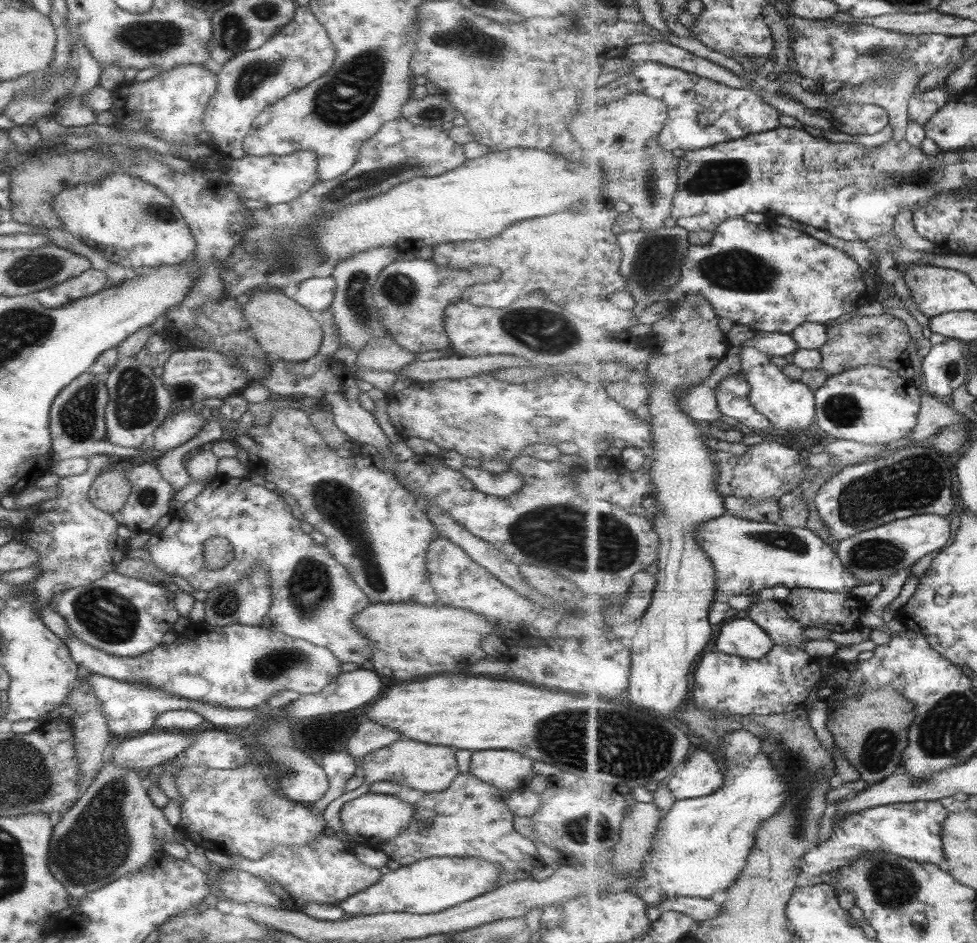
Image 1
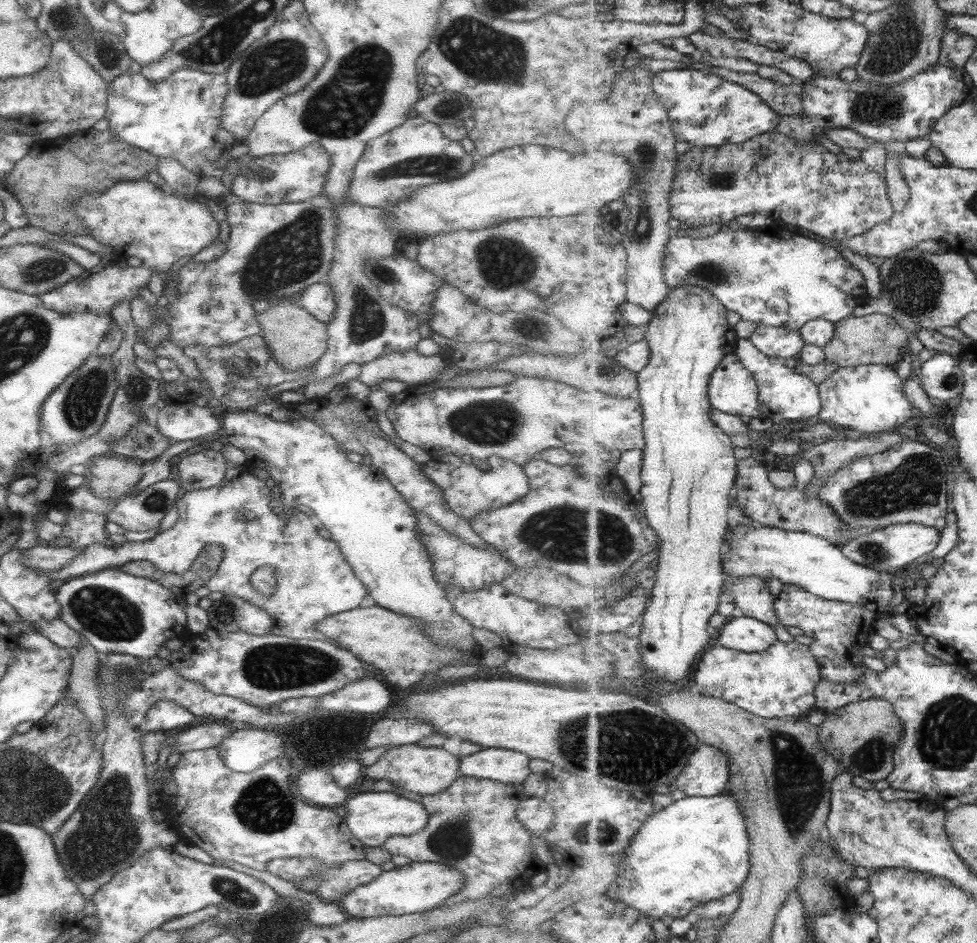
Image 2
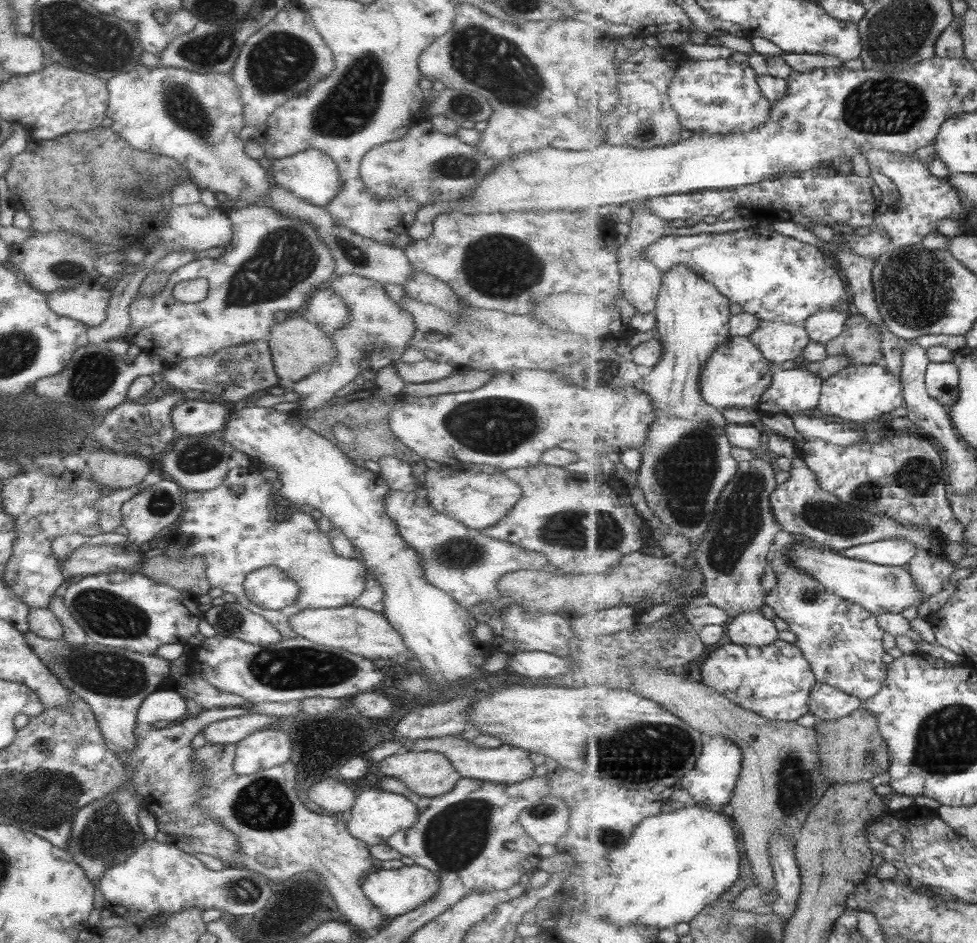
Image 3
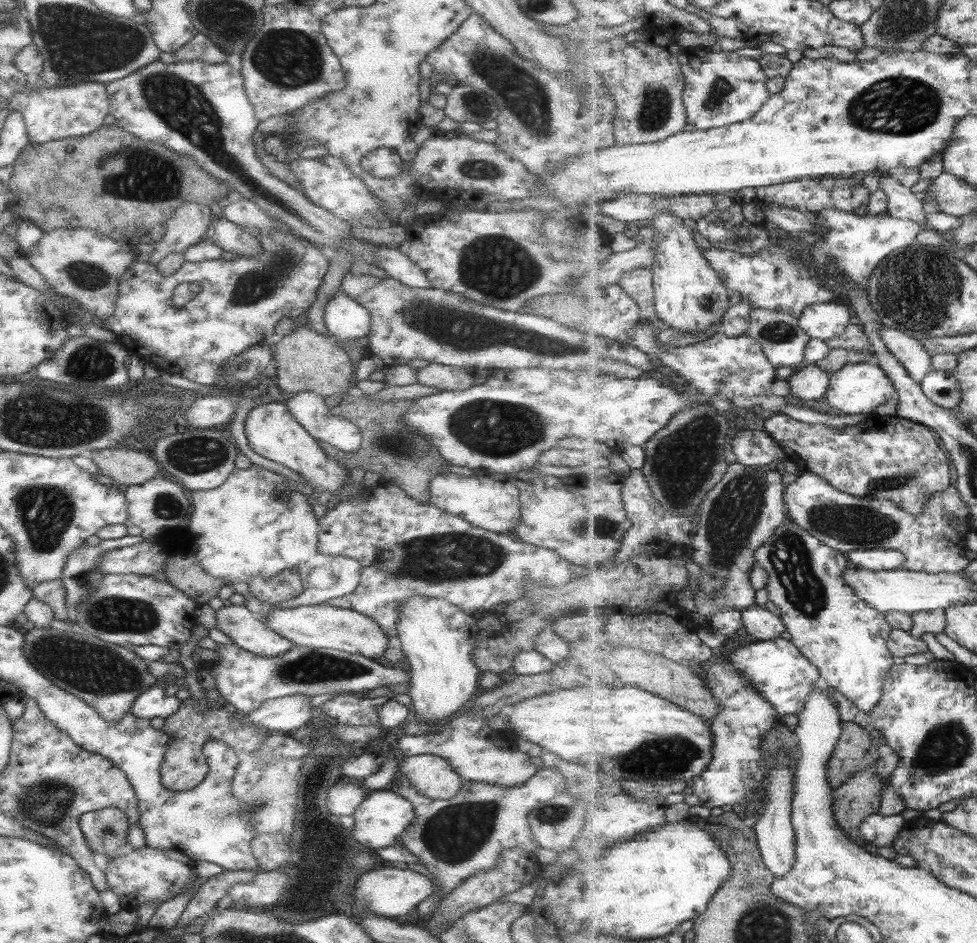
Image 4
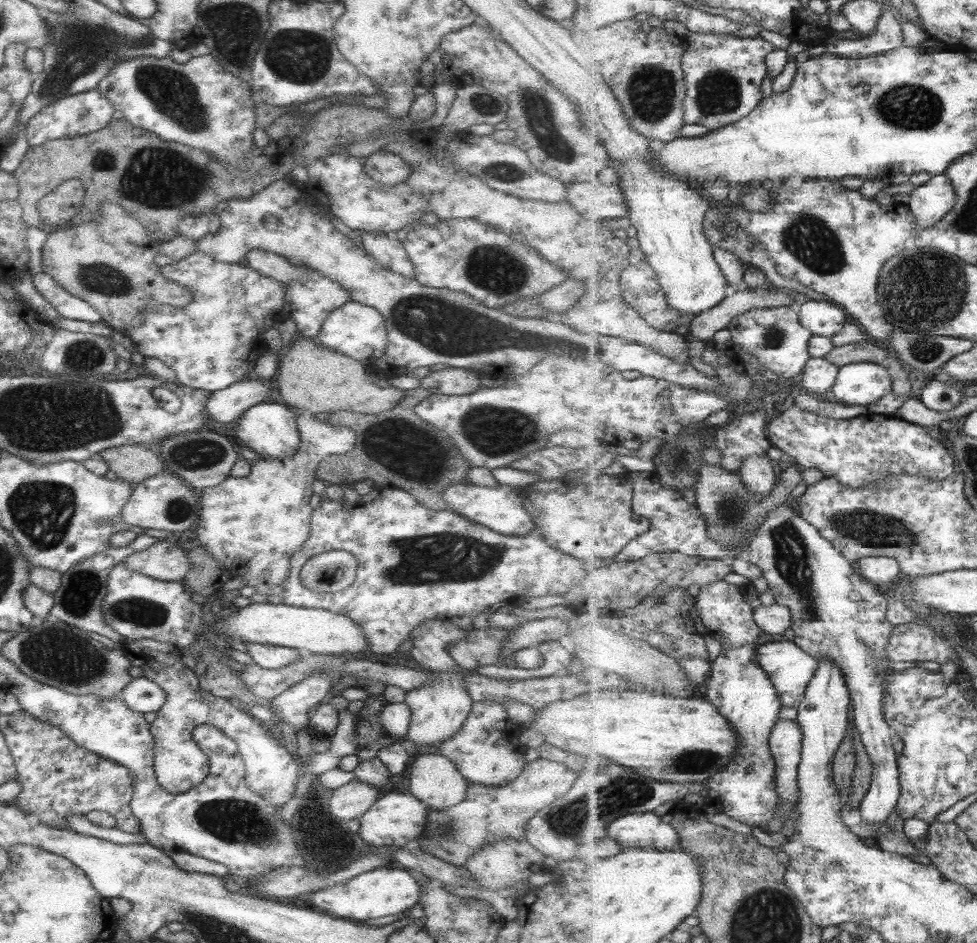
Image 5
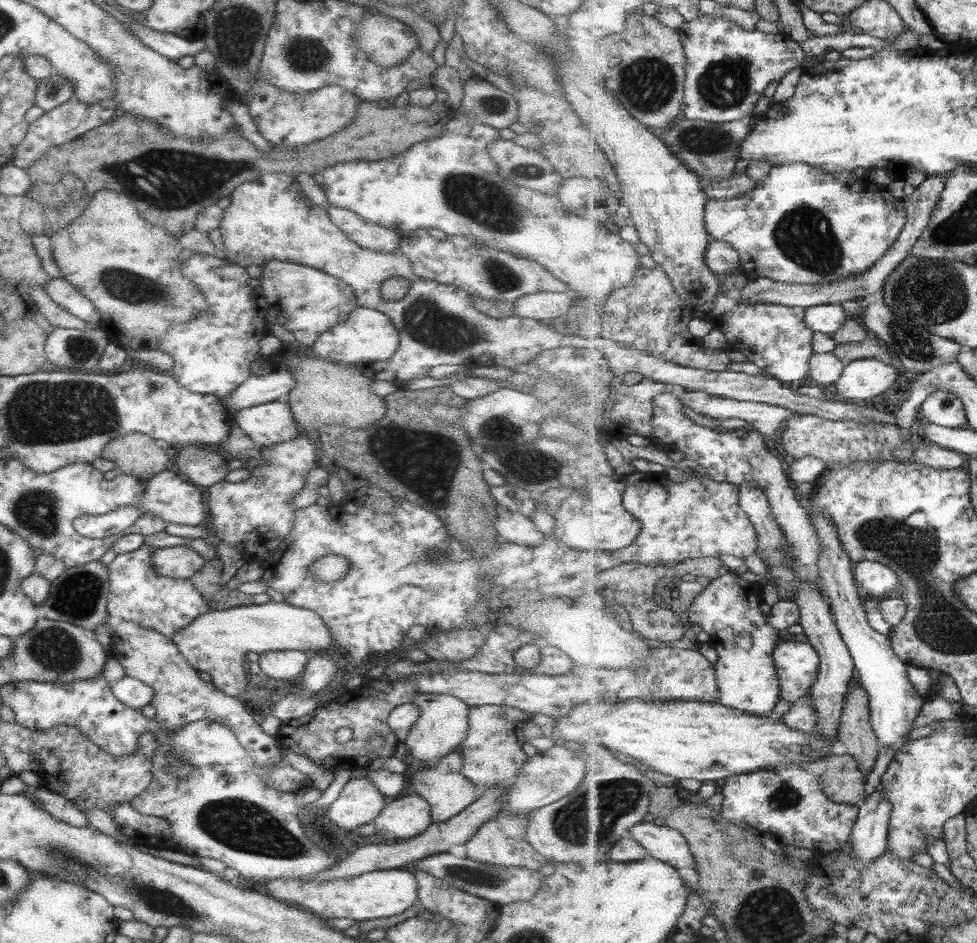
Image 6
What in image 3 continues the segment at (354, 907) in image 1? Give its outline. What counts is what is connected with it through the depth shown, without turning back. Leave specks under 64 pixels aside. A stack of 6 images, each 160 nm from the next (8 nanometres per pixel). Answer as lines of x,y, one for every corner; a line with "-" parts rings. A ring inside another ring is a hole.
415,864
390,870
375,868
361,879
360,887
363,896
373,904
379,914
385,919
390,919
417,908
436,894
438,876

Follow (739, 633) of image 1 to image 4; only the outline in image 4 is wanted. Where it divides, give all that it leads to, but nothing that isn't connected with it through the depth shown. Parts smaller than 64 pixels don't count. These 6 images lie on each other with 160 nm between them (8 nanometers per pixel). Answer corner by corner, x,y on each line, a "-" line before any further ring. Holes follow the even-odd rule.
755,605
742,610
745,631
755,641
769,641
781,638
787,631
781,615
773,614
763,606

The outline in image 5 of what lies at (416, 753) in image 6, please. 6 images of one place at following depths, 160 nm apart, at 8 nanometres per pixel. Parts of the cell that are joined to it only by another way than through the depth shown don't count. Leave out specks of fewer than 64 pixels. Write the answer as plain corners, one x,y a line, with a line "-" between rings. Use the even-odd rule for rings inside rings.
424,620
421,624
417,625
417,628
413,628
413,631
409,632
409,638
411,639
411,658
416,663
417,668
421,671
426,671
432,678
432,681
418,686
417,689
408,690
405,693
404,703
409,707
410,717
409,726
406,733
403,736
404,741
411,750
425,749
425,752
429,752
434,744
447,740
465,720
465,716
470,711
472,700
462,683
460,676
465,673
463,670
459,670
458,666
454,663
454,660
449,656
448,648
459,641
463,641
467,637
467,631
459,628
451,621
444,620

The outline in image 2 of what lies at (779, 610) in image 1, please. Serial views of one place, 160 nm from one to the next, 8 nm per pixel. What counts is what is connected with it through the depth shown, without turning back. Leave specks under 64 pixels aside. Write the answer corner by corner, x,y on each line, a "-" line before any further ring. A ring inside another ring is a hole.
725,573
728,580
724,593
731,594
733,602
738,606
740,615
753,617
765,624
777,626
781,623
774,606
776,596
769,592
767,581
759,577
731,577

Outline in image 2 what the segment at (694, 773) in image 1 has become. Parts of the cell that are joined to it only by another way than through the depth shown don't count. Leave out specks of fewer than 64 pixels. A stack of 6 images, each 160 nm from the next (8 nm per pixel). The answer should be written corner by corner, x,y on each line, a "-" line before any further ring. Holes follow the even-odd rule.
702,743
689,759
685,772
678,778
674,788
682,790
686,796
717,796
727,790
727,784
731,780
728,754
721,749

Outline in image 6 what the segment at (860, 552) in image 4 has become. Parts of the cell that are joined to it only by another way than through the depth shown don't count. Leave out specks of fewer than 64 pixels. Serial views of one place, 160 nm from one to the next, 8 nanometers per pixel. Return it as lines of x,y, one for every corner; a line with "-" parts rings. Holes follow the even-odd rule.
873,560
856,562
854,576
859,582
864,596
873,598
885,598
899,584
902,584
893,568
879,562
873,562

